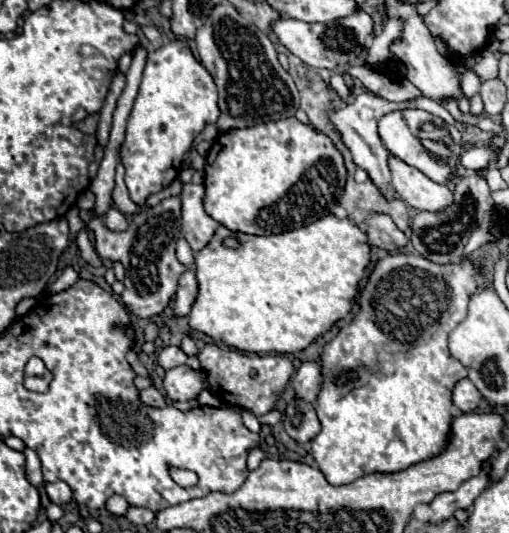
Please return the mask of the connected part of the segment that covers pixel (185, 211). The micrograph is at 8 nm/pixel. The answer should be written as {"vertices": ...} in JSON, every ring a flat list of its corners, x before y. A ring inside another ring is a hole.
{"vertices":[[186,183,182,189,182,237,188,241,192,251,204,249,214,237,218,223,204,213,202,197,204,185]]}

